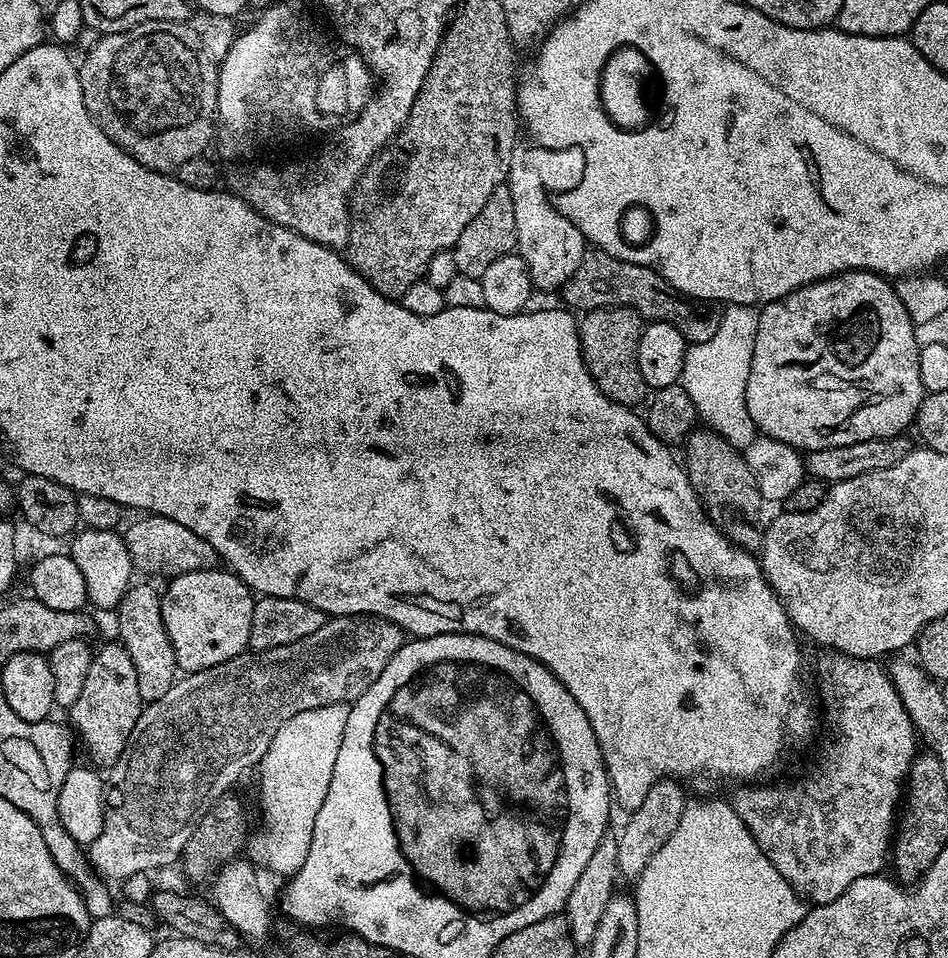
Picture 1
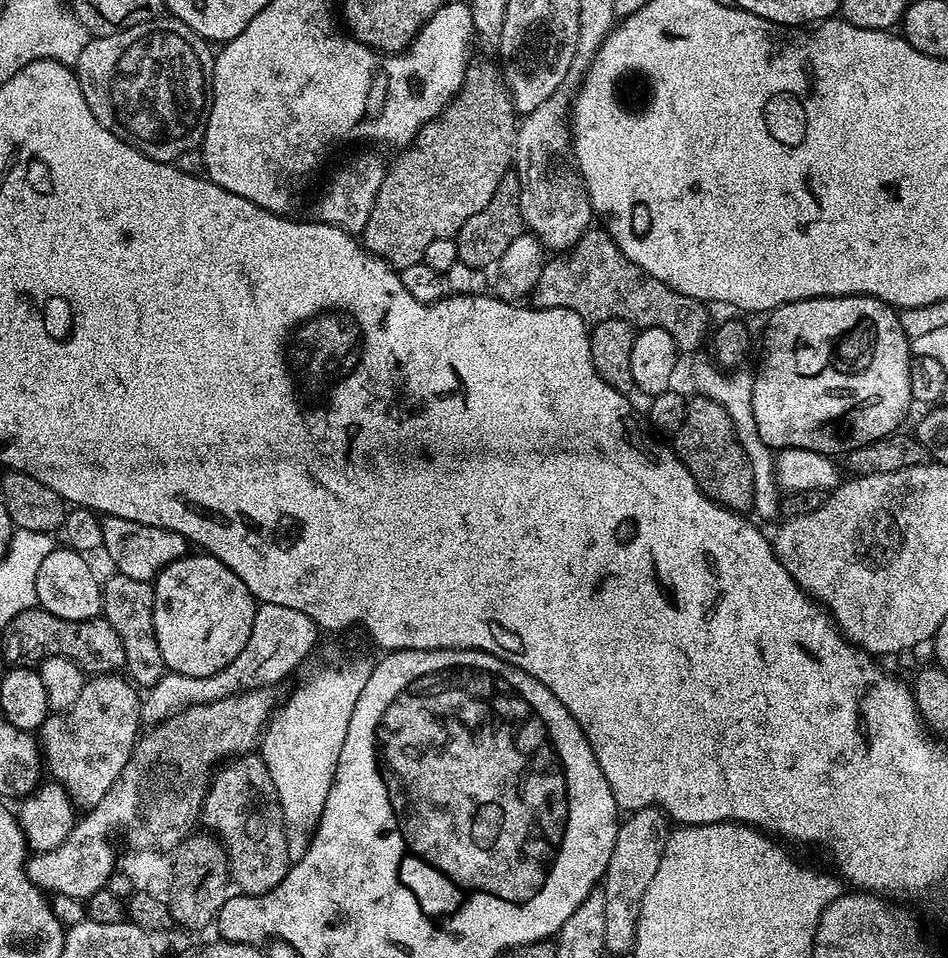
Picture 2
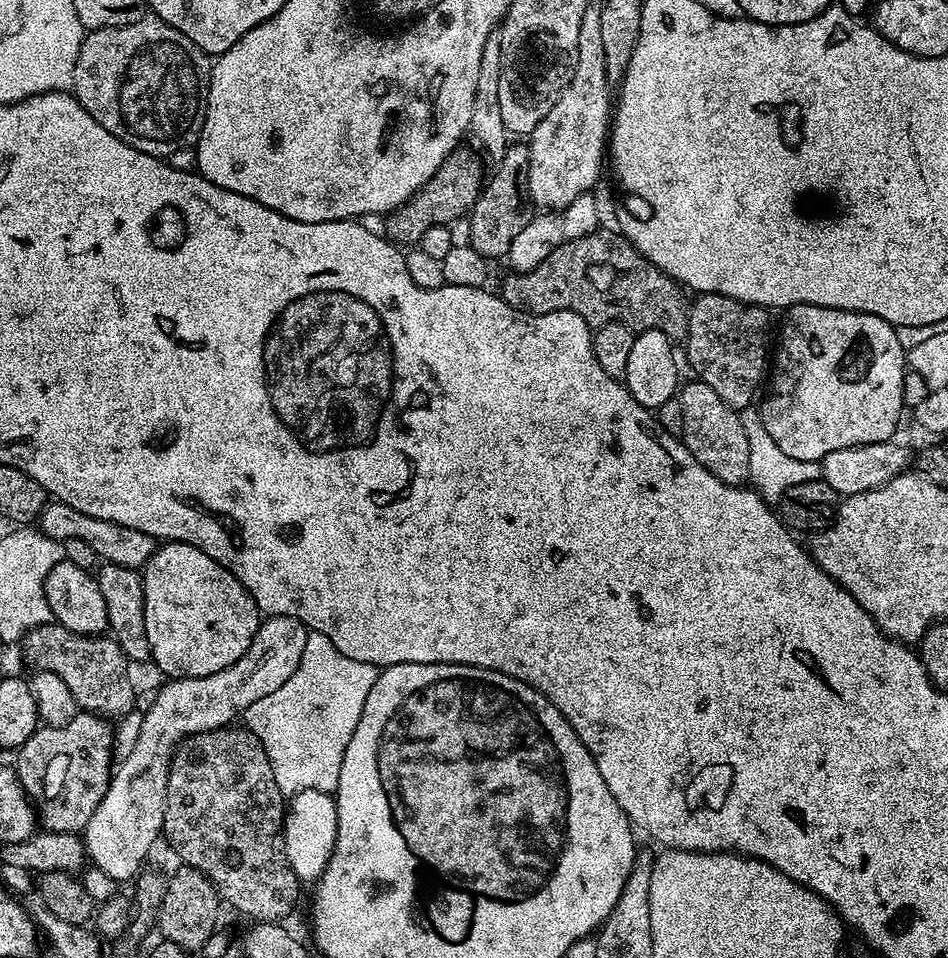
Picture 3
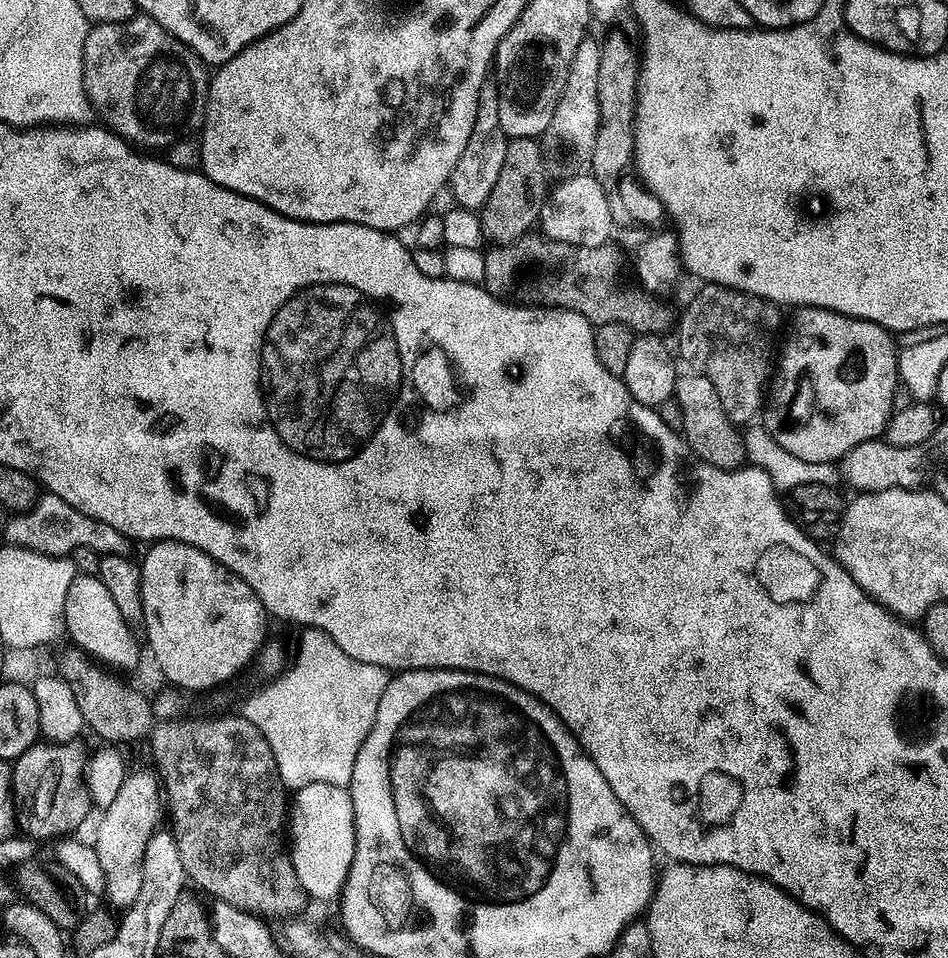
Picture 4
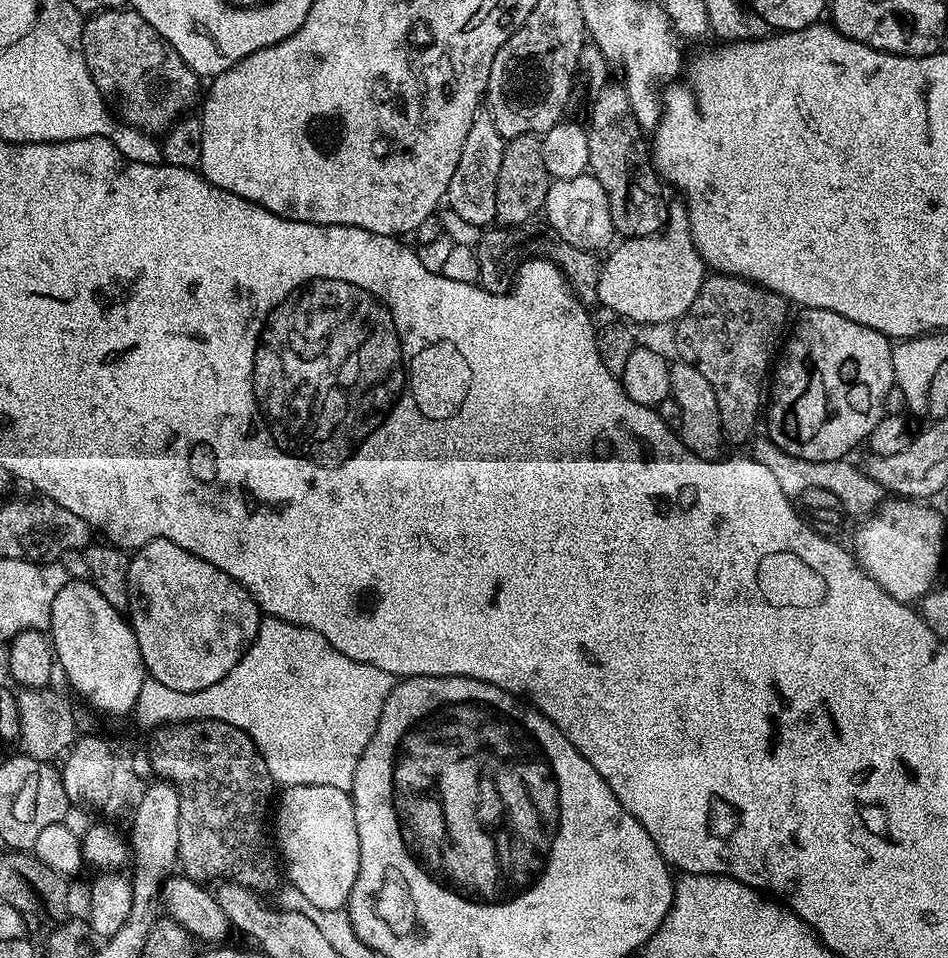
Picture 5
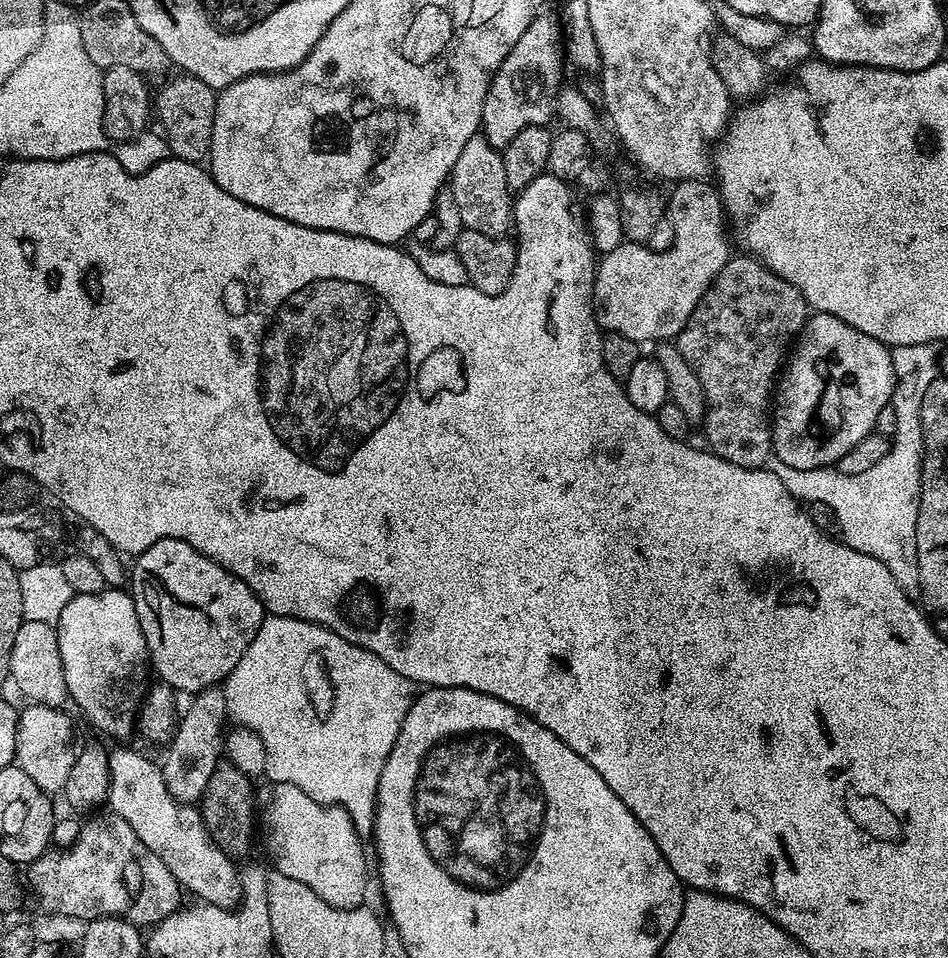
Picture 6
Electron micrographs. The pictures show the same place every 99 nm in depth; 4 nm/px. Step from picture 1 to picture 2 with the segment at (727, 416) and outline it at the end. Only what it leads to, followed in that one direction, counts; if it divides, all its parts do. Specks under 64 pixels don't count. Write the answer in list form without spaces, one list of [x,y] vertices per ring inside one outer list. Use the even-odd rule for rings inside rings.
[[[710,364],[700,365],[694,376],[696,390],[703,396],[709,397],[712,401],[718,402],[730,414],[734,422],[735,434],[739,444],[746,450],[746,458],[750,462],[750,470],[754,478],[754,502],[752,508],[764,520],[772,520],[775,516],[781,515],[780,501],[782,499],[781,489],[776,483],[776,462],[773,449],[766,446],[758,432],[757,422],[754,419],[752,382],[753,375],[738,370],[736,374],[729,377],[724,376],[719,367],[714,368]]]

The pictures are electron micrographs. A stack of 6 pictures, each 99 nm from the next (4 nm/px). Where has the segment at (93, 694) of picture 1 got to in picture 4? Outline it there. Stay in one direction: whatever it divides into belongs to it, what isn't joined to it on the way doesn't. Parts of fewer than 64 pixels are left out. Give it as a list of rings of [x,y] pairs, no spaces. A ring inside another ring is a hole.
[[[37,742],[12,764],[12,798],[16,823],[23,835],[37,842],[67,837],[76,832],[75,828],[87,818],[88,811],[93,811],[94,805],[84,783],[86,756],[85,753],[76,752],[76,747],[75,743],[54,745],[50,742]]]

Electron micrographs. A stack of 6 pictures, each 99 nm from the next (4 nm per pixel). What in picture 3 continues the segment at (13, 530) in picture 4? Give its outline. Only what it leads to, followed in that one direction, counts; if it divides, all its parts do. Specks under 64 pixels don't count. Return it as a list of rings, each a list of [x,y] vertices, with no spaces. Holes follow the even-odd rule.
[[[49,502],[44,507],[44,513],[40,515],[38,521],[38,528],[50,538],[61,542],[79,538],[82,542],[94,546],[101,561],[137,570],[143,569],[158,547],[156,537],[142,534],[142,530],[134,530],[130,526],[118,526],[118,522],[99,520],[90,514],[82,514],[82,510],[74,510],[70,505],[59,502]]]

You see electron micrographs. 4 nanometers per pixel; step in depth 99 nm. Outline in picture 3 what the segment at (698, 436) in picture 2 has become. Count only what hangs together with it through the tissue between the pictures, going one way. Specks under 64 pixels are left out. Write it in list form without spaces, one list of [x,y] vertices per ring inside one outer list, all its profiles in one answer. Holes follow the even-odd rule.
[[[695,378],[689,380],[689,384],[681,383],[678,388],[682,408],[682,428],[679,435],[682,437],[683,444],[688,447],[690,454],[702,467],[710,470],[710,474],[714,474],[714,478],[718,478],[723,484],[743,485],[750,474],[750,446],[746,442],[746,434],[743,433],[739,415],[728,408],[726,402],[722,402],[722,398],[714,394],[714,389],[706,386],[706,382]]]

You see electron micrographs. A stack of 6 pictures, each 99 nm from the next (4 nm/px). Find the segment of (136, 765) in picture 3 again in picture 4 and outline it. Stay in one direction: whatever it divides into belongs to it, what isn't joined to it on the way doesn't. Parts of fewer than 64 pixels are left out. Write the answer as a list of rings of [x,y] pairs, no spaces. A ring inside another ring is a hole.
[[[129,775],[118,790],[118,796],[106,809],[103,809],[100,825],[96,828],[94,847],[98,862],[105,874],[103,899],[113,904],[113,909],[128,909],[142,890],[142,862],[146,854],[146,842],[157,829],[156,824],[162,806],[162,788],[155,775]]]

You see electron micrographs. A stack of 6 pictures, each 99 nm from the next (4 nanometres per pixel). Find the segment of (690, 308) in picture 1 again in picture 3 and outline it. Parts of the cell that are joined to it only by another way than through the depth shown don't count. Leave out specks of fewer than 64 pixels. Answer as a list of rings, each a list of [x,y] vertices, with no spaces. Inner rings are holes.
[[[597,230],[582,238],[574,238],[559,244],[545,260],[529,272],[512,272],[501,282],[498,294],[511,308],[532,315],[550,314],[558,310],[570,310],[578,314],[590,326],[618,322],[632,329],[633,333],[646,330],[662,330],[669,340],[684,342],[688,338],[688,306],[684,300],[685,289],[656,268],[619,231],[603,232]]]

